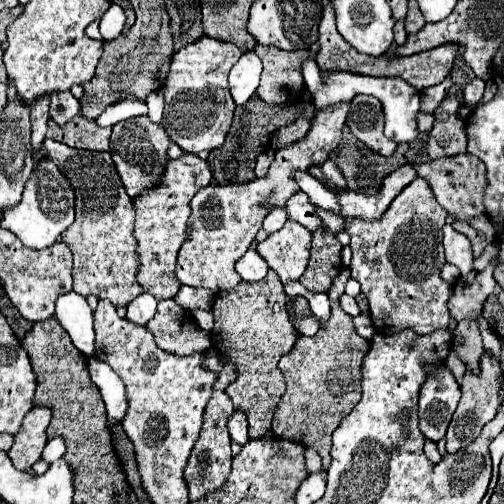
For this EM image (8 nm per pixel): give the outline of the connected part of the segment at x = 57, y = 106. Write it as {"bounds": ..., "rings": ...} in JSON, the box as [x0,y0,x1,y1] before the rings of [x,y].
{"bounds":[50,91,80,125],"rings":[[[58,91],[50,95],[50,117],[58,125],[70,123],[76,115],[80,115],[80,101],[70,91]]]}

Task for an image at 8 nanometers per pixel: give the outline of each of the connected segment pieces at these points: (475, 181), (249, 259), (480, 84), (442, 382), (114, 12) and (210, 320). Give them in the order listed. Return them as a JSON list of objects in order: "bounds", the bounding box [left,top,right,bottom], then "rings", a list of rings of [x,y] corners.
[{"bounds":[414,155,486,223],"rings":[[[456,155],[446,159],[434,159],[430,163],[420,161],[414,163],[418,175],[426,177],[434,189],[436,201],[446,209],[450,217],[456,221],[468,223],[472,217],[478,217],[484,213],[484,189],[486,189],[486,169],[482,161],[474,155]]]},{"bounds":[236,249,268,281],"rings":[[[248,249],[244,257],[236,261],[236,273],[240,277],[246,277],[246,281],[260,281],[268,273],[268,265],[254,249]]]},{"bounds":[462,77,484,105],"rings":[[[474,77],[474,79],[464,87],[464,93],[462,93],[464,103],[466,103],[466,105],[478,103],[478,101],[482,99],[482,93],[484,93],[484,81],[478,79],[478,77]]]},{"bounds":[418,365,460,441],"rings":[[[424,365],[426,381],[420,389],[418,419],[426,439],[438,441],[446,435],[446,427],[460,401],[460,387],[446,365]]]},{"bounds":[100,5,124,41],"rings":[[[110,5],[108,11],[100,19],[100,33],[104,41],[112,41],[122,33],[124,27],[124,11],[120,5]]]},{"bounds":[192,311,214,331],"rings":[[[194,311],[192,315],[194,315],[194,319],[198,321],[200,329],[204,329],[204,331],[210,331],[210,329],[212,329],[212,325],[214,325],[214,317],[212,317],[210,311]]]}]

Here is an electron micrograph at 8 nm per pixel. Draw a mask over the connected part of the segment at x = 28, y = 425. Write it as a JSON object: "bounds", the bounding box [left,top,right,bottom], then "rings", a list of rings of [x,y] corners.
{"bounds":[8,407,50,471],"rings":[[[34,407],[24,417],[22,429],[14,437],[14,445],[8,451],[12,463],[20,471],[28,471],[42,455],[42,449],[46,445],[46,427],[50,423],[50,409],[46,407]]]}

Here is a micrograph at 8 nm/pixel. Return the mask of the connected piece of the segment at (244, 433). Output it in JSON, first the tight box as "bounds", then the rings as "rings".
{"bounds":[228,411,250,455],"rings":[[[234,411],[234,415],[228,421],[228,431],[230,431],[230,437],[232,437],[234,455],[236,455],[236,451],[242,449],[242,445],[250,441],[250,437],[248,437],[248,421],[246,421],[246,415],[242,411]]]}

